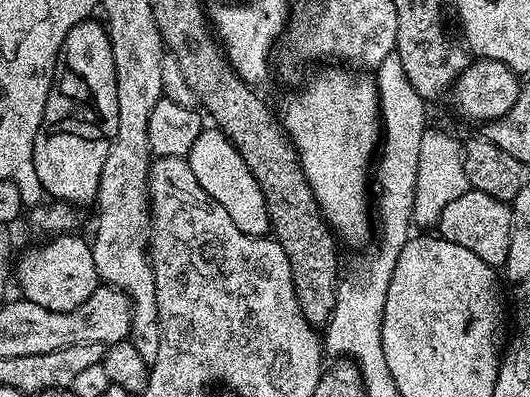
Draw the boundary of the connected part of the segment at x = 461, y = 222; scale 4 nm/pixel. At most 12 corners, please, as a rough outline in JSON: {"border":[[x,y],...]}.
{"border":[[469,188],[436,234],[484,264],[508,260],[513,209]]}

